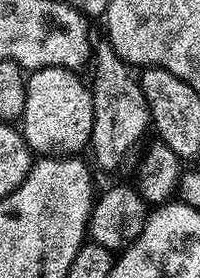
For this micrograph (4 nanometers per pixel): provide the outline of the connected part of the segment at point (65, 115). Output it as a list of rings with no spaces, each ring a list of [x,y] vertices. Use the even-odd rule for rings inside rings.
[[[34,69],[25,82],[25,111],[19,118],[25,144],[37,155],[77,155],[93,135],[93,95],[71,69]]]

